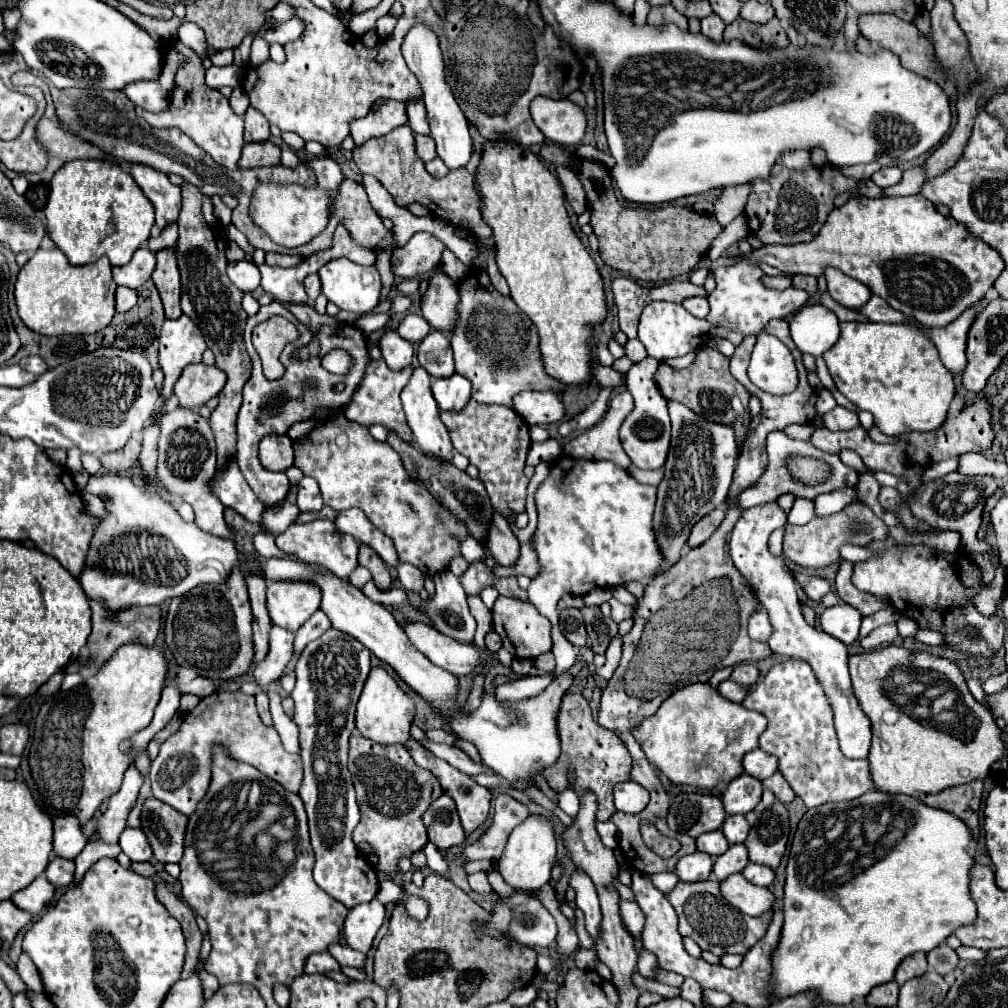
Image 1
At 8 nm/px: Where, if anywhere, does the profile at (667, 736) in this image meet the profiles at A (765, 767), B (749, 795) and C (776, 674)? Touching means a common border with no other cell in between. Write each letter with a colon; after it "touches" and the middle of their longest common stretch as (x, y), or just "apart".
A: touches (743, 757)
B: touches (734, 778)
C: touches (763, 716)

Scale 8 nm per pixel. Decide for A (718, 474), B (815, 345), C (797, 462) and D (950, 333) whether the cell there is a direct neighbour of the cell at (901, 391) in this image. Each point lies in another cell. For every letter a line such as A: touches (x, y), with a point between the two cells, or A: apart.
A: apart
B: touches (836, 340)
C: apart
D: touches (937, 349)

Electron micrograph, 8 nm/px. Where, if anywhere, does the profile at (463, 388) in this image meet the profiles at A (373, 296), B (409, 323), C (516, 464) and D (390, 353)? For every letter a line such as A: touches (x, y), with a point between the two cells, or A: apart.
A: apart
B: apart
C: touches (456, 411)
D: apart

